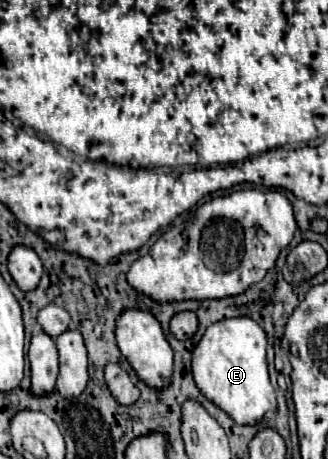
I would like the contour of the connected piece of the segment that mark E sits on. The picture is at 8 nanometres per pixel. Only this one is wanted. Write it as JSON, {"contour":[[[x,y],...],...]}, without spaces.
{"contour":[[[227,318],[209,326],[193,348],[191,372],[197,388],[207,400],[225,410],[237,424],[259,424],[267,412],[277,410],[275,390],[267,372],[267,336],[263,328],[247,318]]]}

